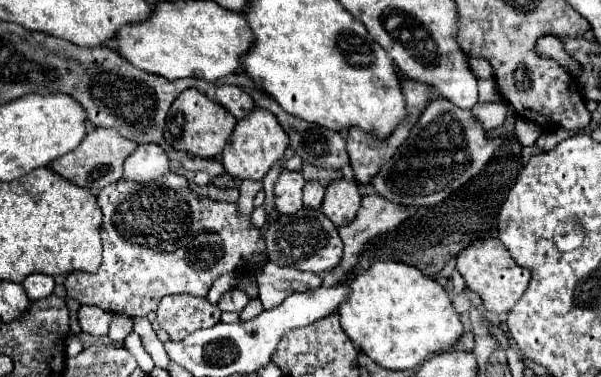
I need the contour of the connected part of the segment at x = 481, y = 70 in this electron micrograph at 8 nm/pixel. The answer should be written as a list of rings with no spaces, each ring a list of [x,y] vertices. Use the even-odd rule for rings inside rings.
[[[472,57],[472,59],[470,59],[470,69],[472,69],[472,73],[474,73],[478,79],[490,79],[490,75],[492,75],[490,63],[488,63],[486,59]]]

